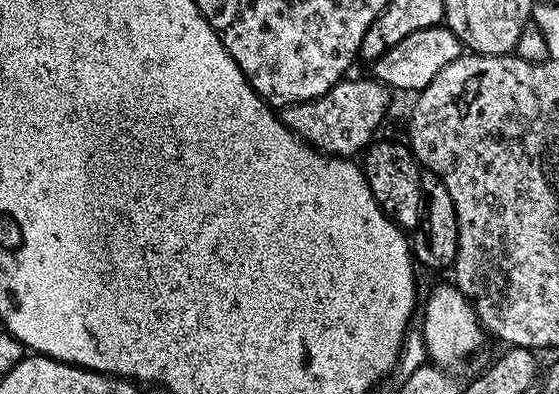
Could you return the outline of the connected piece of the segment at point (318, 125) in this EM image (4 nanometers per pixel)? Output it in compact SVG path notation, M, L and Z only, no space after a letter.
M344 78L331 87L326 93L308 102L293 103L279 111L281 122L289 127L301 141L315 146L317 150L331 157L352 158L359 155L375 137L374 132L379 128L390 104L392 96L389 87L373 78L366 80L350 80Z

